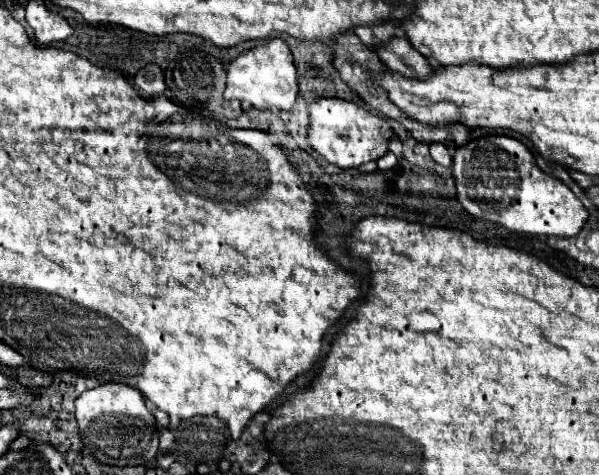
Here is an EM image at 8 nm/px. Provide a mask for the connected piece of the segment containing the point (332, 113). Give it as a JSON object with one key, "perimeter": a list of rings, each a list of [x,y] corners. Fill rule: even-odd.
{"perimeter":[[[320,98],[310,106],[310,146],[320,152],[328,162],[336,166],[360,166],[370,160],[378,160],[388,152],[390,140],[394,136],[394,130],[388,126],[388,122],[368,112],[366,108],[342,100],[342,98]]]}

